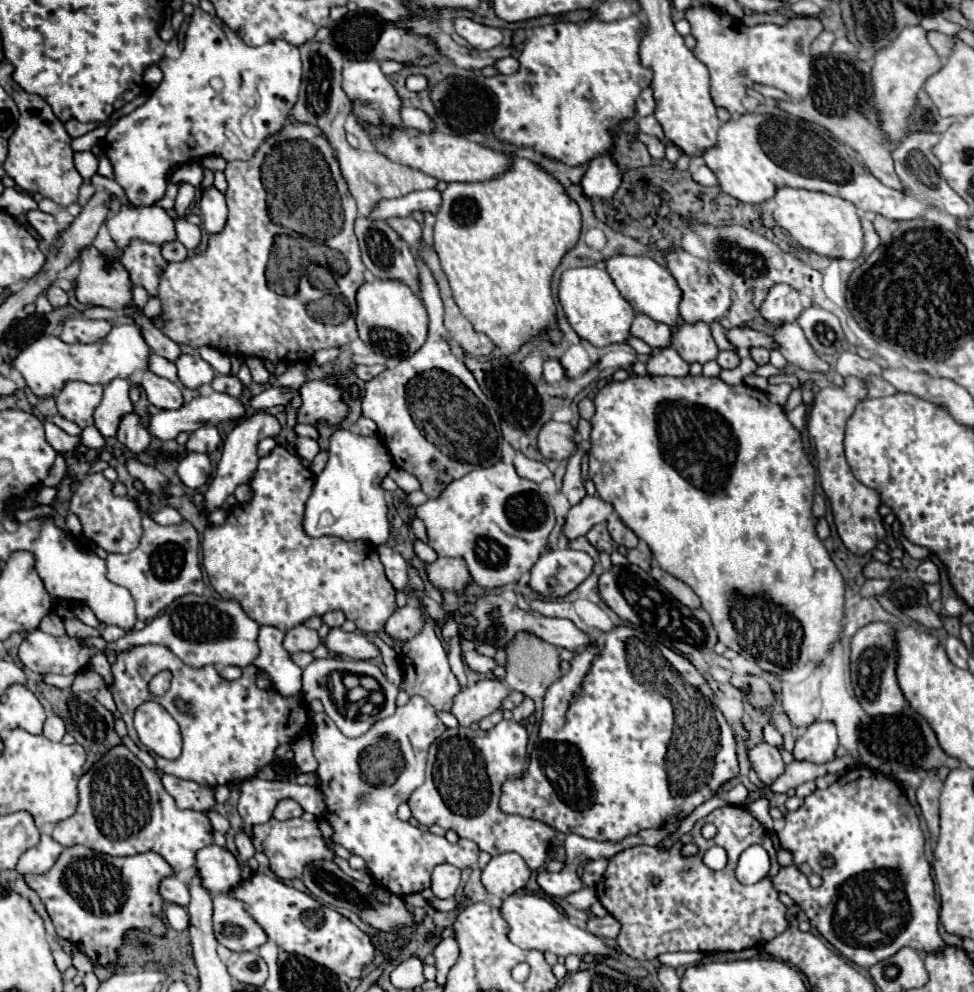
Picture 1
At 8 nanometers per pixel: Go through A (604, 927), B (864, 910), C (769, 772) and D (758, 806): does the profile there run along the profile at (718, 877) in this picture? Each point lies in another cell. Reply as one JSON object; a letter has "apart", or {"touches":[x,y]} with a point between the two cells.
{"A":{"touches":[617,921]},"B":{"touches":[772,883]},"C":"apart","D":{"touches":[755,818]}}

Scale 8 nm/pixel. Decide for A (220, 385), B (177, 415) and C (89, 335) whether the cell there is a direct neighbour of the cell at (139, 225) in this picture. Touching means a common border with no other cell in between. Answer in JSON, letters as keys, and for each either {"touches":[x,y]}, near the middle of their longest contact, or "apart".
{"A":"apart","B":"apart","C":"apart"}

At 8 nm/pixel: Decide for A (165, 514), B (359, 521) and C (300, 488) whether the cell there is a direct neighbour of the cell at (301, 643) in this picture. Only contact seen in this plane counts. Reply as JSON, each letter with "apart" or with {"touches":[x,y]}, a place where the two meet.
{"A":"apart","B":"apart","C":{"touches":[293,627]}}

